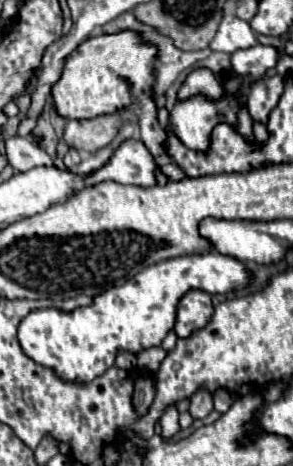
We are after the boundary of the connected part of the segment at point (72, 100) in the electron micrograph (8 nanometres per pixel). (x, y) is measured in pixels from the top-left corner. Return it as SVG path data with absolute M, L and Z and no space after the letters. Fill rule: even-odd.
M119 32L113 36L105 36L105 34L91 36L77 50L73 50L69 58L65 58L63 74L53 84L51 96L57 114L67 120L85 120L101 114L111 114L123 108L133 108L139 118L141 140L147 146L147 150L153 154L157 168L169 180L179 182L185 178L185 172L167 154L167 146L165 146L167 132L157 122L155 100L149 94L155 80L153 78L155 54L157 50L149 44L143 44L135 32Z

